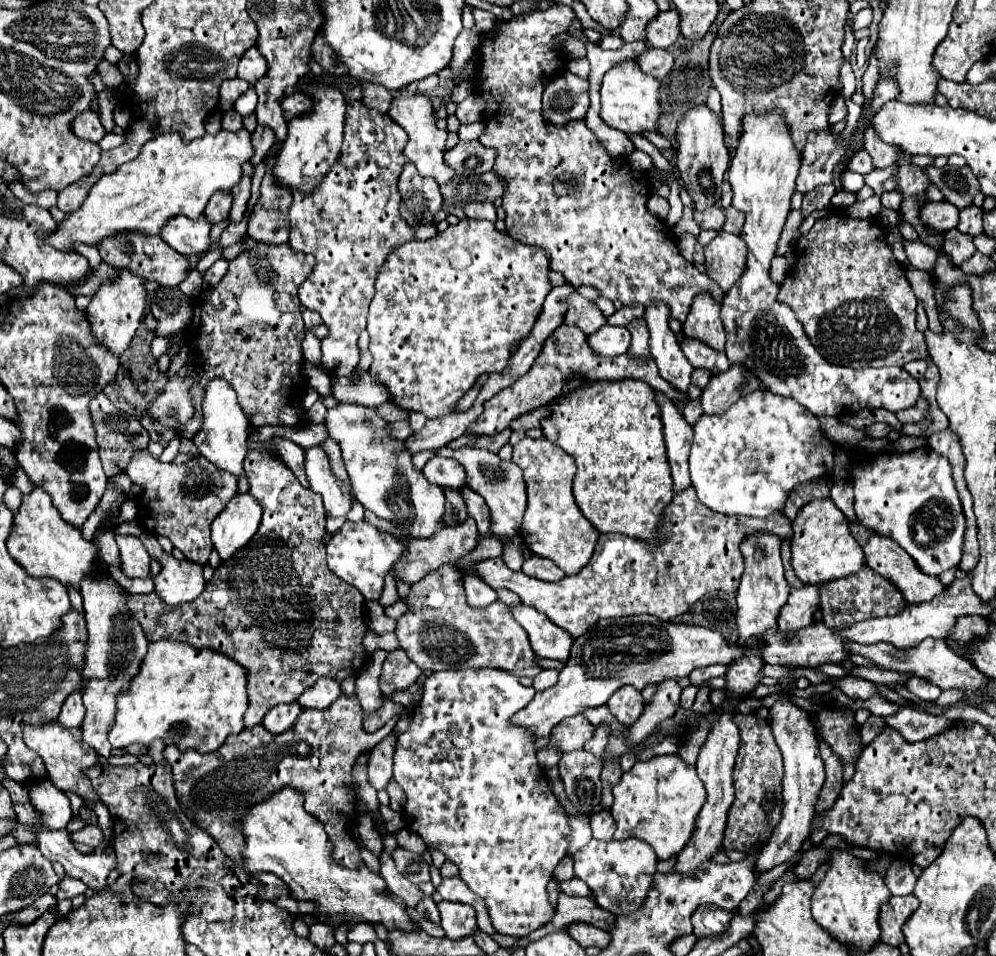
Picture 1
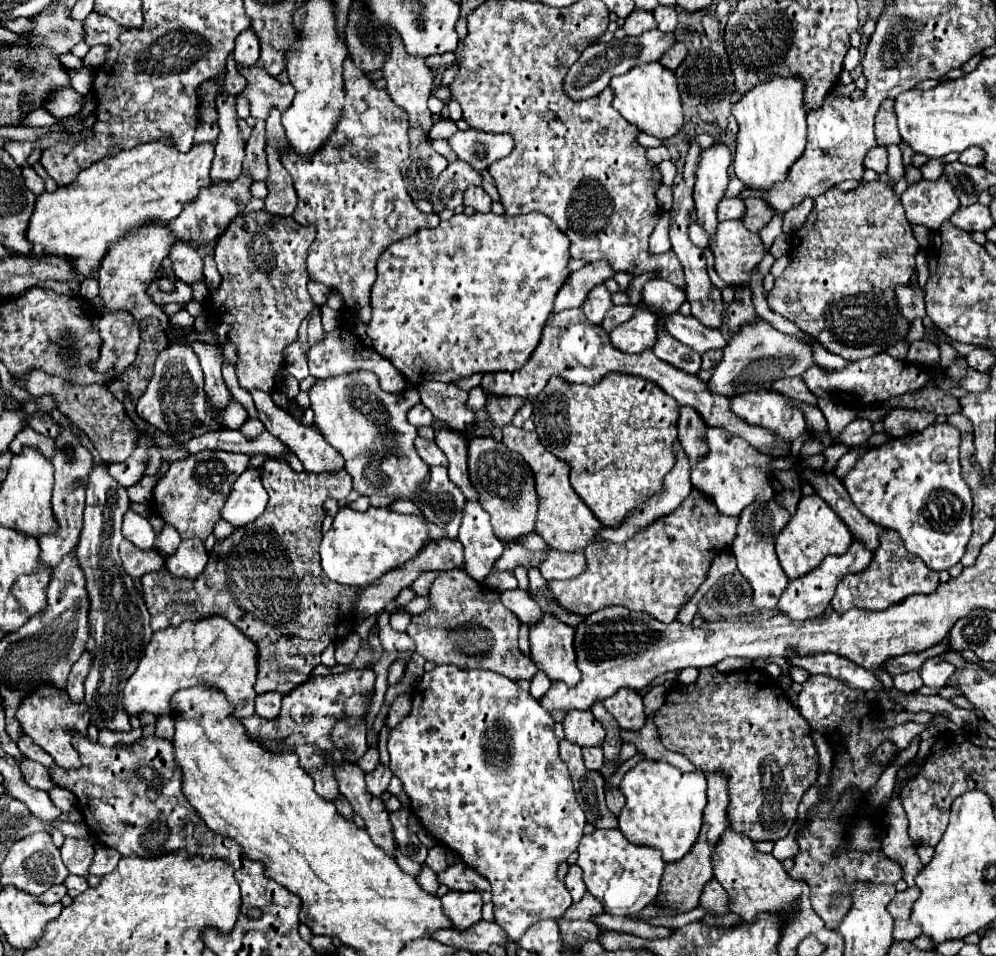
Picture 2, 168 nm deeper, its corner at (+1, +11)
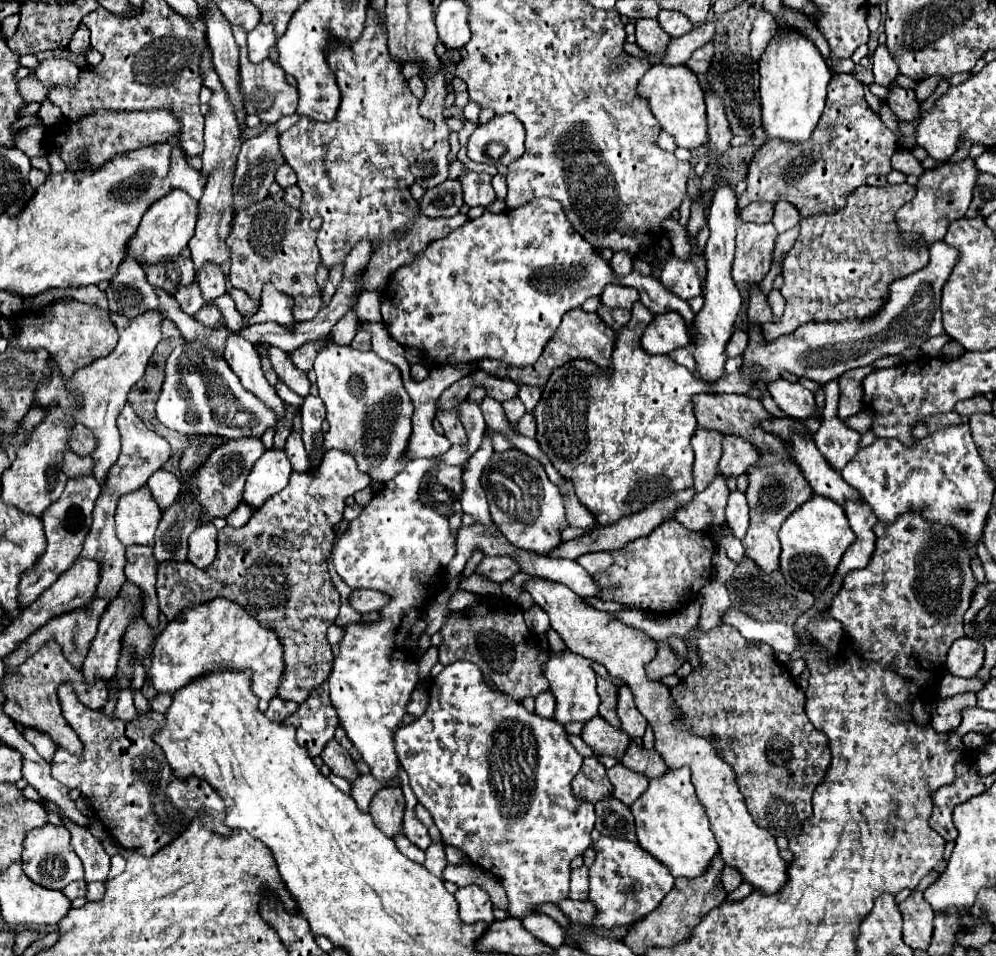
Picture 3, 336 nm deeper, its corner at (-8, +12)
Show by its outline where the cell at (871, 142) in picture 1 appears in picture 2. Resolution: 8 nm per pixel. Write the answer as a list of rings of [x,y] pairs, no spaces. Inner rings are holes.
[[[884,99],[876,113],[876,141],[878,145],[898,145],[902,141],[896,125],[894,99]]]

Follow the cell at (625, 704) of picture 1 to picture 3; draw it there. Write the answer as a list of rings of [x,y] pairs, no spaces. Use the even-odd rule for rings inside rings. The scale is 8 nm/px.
[[[627,686],[619,688],[619,698],[617,698],[617,716],[623,724],[623,732],[627,732],[631,738],[641,738],[645,728],[647,728],[647,720],[645,716],[637,710],[635,700],[633,700],[633,692]]]

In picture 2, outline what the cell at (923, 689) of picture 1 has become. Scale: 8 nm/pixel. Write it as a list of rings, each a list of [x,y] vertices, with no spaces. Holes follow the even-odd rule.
[[[932,657],[928,659],[922,669],[920,669],[920,675],[922,675],[922,681],[926,687],[930,689],[942,689],[944,683],[948,681],[948,677],[956,671],[956,667],[940,657]]]

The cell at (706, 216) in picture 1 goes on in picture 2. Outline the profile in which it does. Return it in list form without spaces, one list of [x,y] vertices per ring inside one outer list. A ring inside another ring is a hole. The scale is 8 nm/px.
[[[724,197],[718,205],[718,219],[726,221],[726,219],[740,219],[744,217],[744,201],[742,199],[728,199]]]

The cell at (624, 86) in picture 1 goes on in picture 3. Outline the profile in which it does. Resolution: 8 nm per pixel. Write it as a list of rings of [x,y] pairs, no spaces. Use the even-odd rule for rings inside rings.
[[[653,64],[637,84],[637,96],[647,100],[653,116],[661,128],[675,138],[677,146],[697,148],[707,142],[707,118],[705,118],[705,92],[697,76],[687,66]]]

